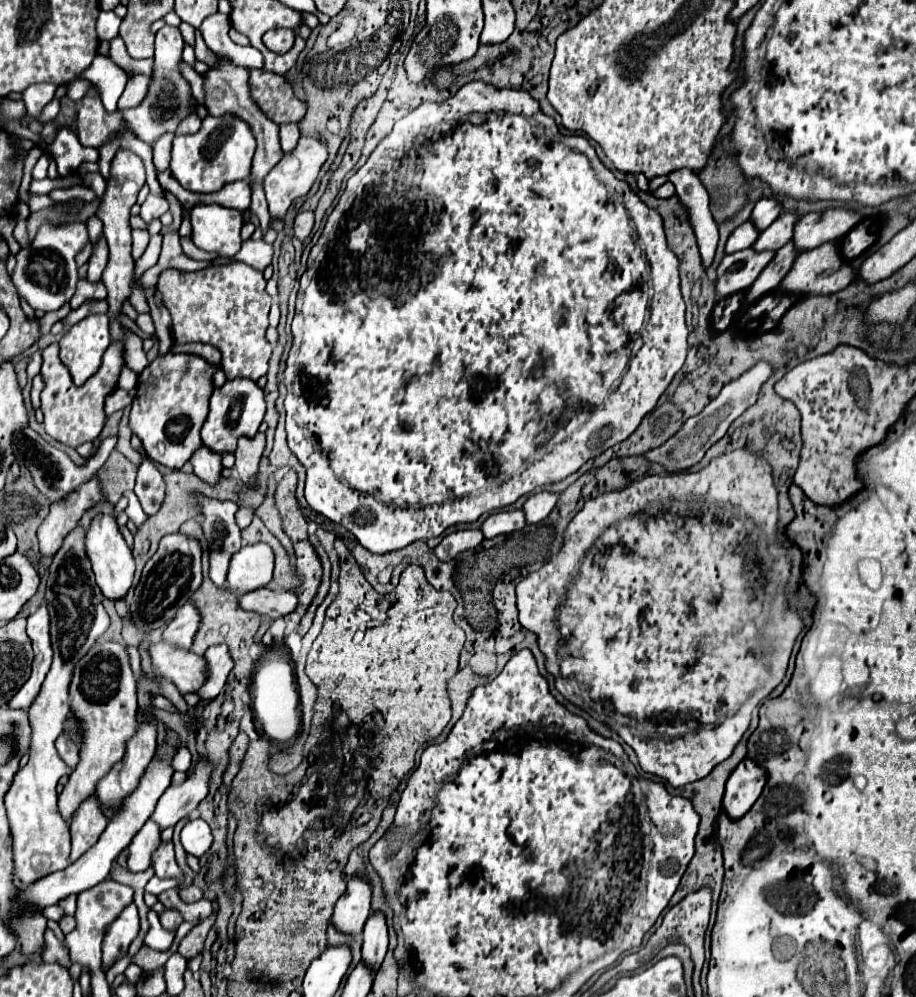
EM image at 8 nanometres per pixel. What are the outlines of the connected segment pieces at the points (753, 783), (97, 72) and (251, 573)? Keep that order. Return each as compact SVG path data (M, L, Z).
M742 760L726 782L722 812L728 818L742 818L742 814L746 814L746 810L750 810L750 806L758 800L764 784L766 772L752 760Z
M98 54L90 66L90 70L84 72L84 78L96 84L102 92L102 104L108 112L114 112L118 106L118 98L124 92L124 86L128 82L128 74L110 58Z
M252 544L238 550L230 560L228 588L234 594L244 594L270 584L274 554L266 544Z

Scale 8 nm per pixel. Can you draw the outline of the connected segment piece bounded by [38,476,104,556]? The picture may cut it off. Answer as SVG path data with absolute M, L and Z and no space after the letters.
M92 476L90 482L82 484L78 490L74 490L74 494L70 494L66 500L52 504L50 514L38 528L38 542L40 542L42 556L52 556L60 548L64 536L82 518L84 510L88 510L102 496L104 494L100 490L98 480L96 480L96 476Z

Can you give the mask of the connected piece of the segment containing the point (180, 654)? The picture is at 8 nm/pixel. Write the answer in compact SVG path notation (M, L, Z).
M158 642L148 648L154 670L186 692L196 692L206 680L206 660L190 650L180 650L168 642Z

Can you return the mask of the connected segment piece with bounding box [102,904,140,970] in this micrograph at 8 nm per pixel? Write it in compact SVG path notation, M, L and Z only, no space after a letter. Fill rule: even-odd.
M134 904L126 906L126 910L108 926L104 940L104 956L102 962L106 970L110 970L122 956L126 956L130 944L140 932L140 918Z

